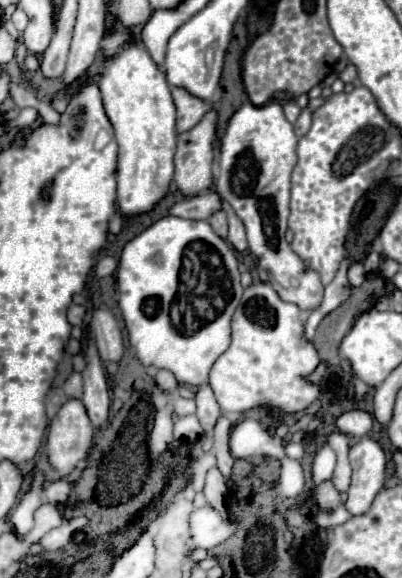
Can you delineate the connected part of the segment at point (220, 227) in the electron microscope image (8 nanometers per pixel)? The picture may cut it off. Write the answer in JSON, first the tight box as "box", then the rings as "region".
{"box":[207,210,227,238],"region":[[[217,210],[207,222],[211,224],[211,228],[213,228],[221,238],[227,236],[227,216],[225,216],[225,210]]]}

